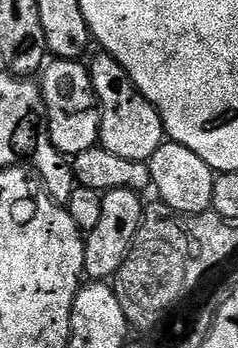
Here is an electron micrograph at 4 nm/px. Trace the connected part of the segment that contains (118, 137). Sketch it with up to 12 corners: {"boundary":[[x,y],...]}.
{"boundary":[[115,57],[88,64],[100,146],[144,163],[166,142],[159,113]]}

